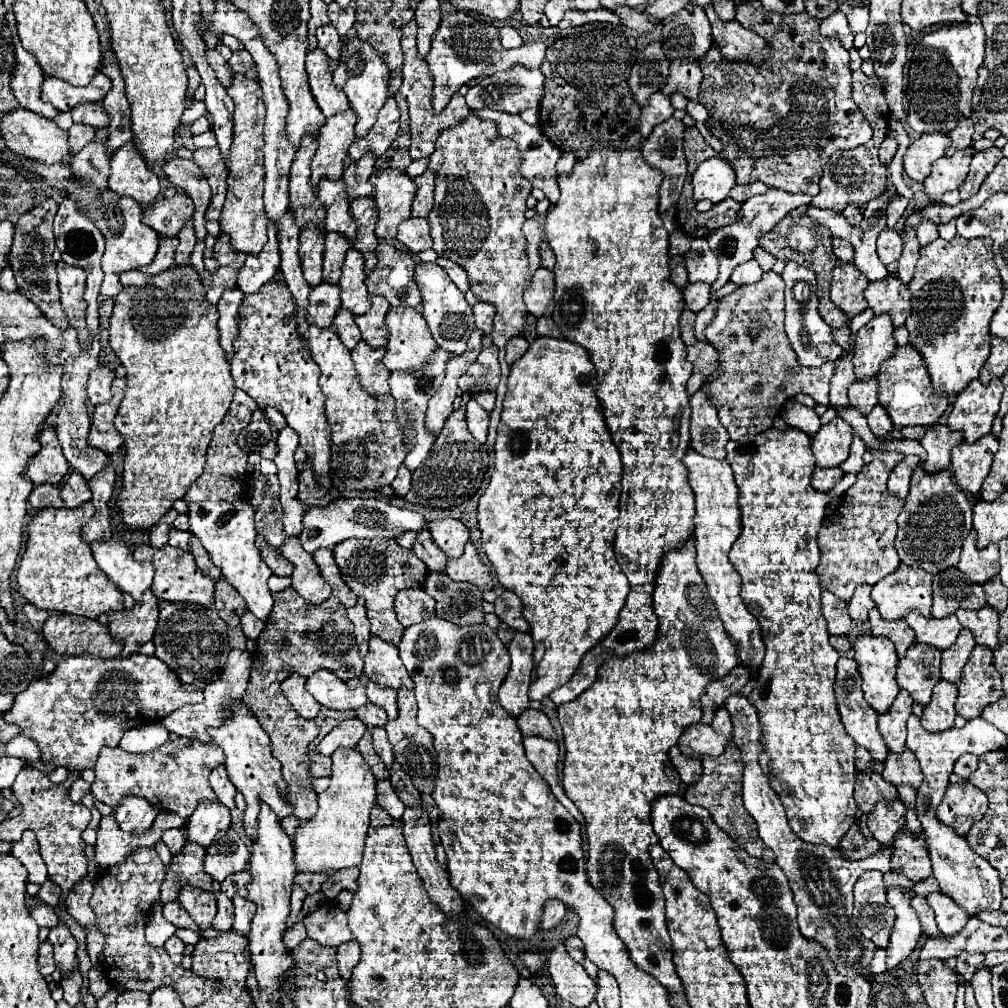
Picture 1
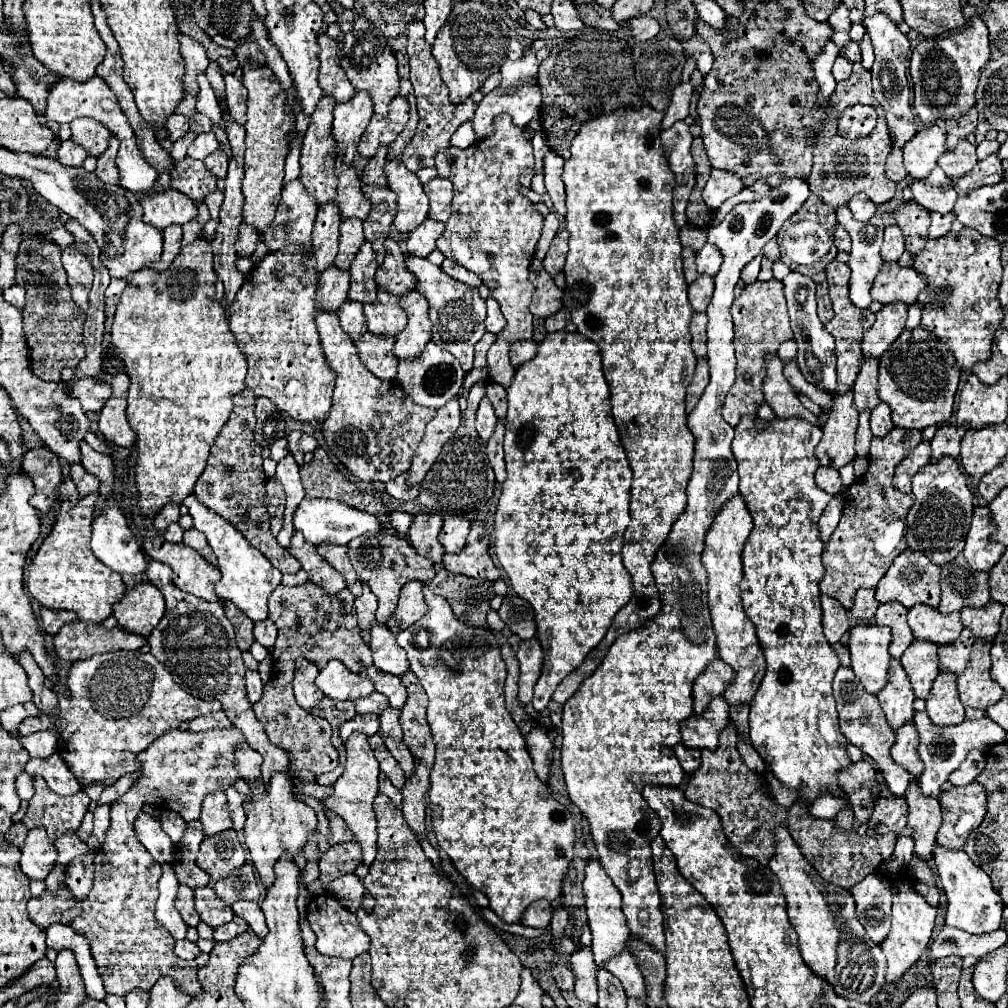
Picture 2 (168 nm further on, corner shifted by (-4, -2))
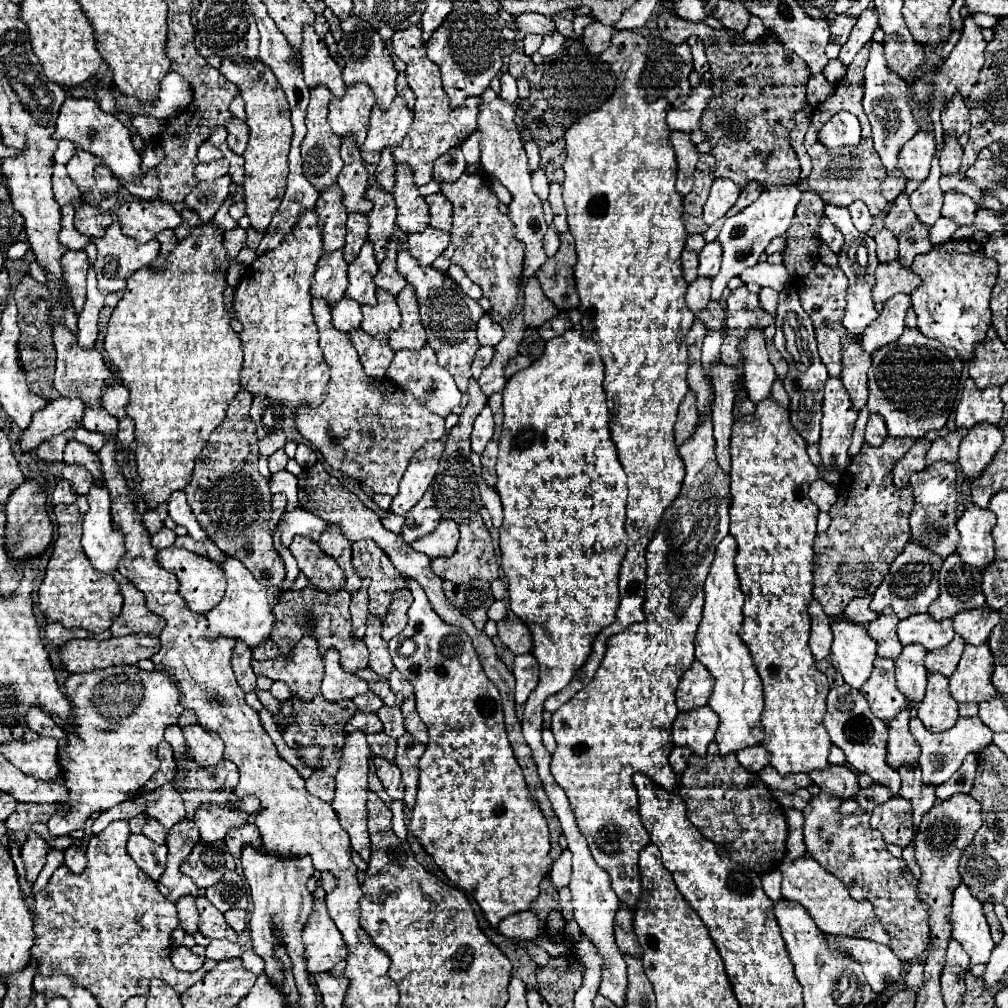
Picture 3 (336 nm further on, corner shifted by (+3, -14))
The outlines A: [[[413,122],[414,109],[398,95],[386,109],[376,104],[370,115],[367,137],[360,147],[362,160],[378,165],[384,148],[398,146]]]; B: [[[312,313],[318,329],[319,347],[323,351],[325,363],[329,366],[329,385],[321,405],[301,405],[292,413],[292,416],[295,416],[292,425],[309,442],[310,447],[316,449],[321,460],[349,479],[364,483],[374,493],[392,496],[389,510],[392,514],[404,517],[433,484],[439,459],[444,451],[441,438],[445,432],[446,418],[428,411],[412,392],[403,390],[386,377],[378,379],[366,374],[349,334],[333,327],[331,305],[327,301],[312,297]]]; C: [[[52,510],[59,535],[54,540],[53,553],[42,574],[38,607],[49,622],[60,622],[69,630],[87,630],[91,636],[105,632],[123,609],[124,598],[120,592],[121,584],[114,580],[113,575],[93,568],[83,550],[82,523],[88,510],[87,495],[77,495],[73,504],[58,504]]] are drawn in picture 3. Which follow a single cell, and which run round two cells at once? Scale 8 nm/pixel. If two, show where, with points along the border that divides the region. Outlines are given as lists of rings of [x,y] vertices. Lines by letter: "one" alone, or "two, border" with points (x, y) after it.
A: one
B: two, border (440, 440), (428, 441), (412, 456), (399, 481), (397, 493), (393, 497)
C: one

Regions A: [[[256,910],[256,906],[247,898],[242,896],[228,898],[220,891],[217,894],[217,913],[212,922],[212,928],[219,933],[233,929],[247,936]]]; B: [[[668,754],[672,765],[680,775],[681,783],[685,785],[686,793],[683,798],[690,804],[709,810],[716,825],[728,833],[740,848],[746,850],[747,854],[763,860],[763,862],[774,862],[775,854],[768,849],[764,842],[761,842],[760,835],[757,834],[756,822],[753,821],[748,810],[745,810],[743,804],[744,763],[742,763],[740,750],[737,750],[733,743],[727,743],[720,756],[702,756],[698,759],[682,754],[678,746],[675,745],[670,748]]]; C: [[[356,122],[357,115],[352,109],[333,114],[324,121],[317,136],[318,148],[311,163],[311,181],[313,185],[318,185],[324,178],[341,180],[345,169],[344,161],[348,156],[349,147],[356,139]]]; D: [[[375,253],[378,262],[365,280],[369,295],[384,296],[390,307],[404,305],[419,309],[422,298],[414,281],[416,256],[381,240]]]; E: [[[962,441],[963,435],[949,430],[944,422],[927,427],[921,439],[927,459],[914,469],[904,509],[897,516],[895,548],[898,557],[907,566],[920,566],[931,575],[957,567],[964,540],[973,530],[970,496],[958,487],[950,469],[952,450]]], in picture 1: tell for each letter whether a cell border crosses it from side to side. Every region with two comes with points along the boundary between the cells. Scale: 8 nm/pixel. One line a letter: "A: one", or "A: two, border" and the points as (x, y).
A: two, border (231, 898), (233, 905), (233, 928)
B: two, border (700, 759), (701, 774), (699, 778), (685, 785)
C: one
D: one
E: two, border (923, 461), (923, 467), (929, 472), (949, 468)

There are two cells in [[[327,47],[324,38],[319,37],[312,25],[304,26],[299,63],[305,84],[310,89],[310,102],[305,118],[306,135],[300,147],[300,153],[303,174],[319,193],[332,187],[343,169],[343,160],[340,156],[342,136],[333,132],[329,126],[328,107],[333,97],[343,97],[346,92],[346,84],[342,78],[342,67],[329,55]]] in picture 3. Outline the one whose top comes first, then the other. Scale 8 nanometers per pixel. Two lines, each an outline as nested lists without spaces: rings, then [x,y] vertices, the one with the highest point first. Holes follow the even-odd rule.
[[[312,25],[303,28],[299,63],[305,84],[309,89],[323,84],[333,97],[342,98],[346,84],[342,78],[342,67],[327,50],[326,41],[319,37]]]
[[[323,84],[310,89],[310,102],[305,118],[306,135],[300,147],[303,174],[319,193],[332,187],[343,169],[343,160],[340,156],[342,136],[333,132],[328,122],[328,107],[331,99],[333,99],[333,93]]]

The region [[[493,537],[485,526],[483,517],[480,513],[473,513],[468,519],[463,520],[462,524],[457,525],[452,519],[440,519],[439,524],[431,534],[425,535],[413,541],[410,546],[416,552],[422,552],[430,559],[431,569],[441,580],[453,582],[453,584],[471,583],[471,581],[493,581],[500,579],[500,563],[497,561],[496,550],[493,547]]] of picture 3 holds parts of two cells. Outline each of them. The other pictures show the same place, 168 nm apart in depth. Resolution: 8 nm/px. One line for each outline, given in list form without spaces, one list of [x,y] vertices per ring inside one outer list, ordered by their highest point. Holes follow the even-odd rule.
[[[473,513],[468,519],[458,525],[460,539],[455,553],[449,557],[430,559],[431,569],[441,580],[453,582],[453,584],[471,583],[471,581],[493,581],[500,579],[500,563],[497,561],[496,550],[493,547],[493,537],[485,526],[480,513]]]
[[[442,518],[431,534],[413,541],[410,546],[429,559],[449,557],[455,553],[459,539],[460,530],[455,521]]]

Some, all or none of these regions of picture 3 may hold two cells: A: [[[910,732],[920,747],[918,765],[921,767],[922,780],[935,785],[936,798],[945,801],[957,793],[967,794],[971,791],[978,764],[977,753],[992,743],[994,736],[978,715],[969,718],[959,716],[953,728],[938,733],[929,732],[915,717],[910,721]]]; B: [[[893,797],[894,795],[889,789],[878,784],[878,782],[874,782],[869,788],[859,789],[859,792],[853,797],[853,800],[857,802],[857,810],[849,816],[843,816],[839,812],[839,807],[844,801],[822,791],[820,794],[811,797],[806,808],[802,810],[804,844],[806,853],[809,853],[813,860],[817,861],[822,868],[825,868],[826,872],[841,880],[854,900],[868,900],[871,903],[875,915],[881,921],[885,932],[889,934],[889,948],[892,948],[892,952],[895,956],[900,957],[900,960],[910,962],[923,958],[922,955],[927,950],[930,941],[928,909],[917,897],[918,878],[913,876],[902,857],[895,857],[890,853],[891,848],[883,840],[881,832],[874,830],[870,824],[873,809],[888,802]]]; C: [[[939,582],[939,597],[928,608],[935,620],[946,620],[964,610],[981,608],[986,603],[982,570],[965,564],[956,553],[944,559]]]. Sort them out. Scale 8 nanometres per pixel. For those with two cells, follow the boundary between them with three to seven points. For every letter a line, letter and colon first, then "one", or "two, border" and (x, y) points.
A: two, border (976, 753), (970, 752), (962, 760), (958, 768), (936, 787)
B: one
C: one

